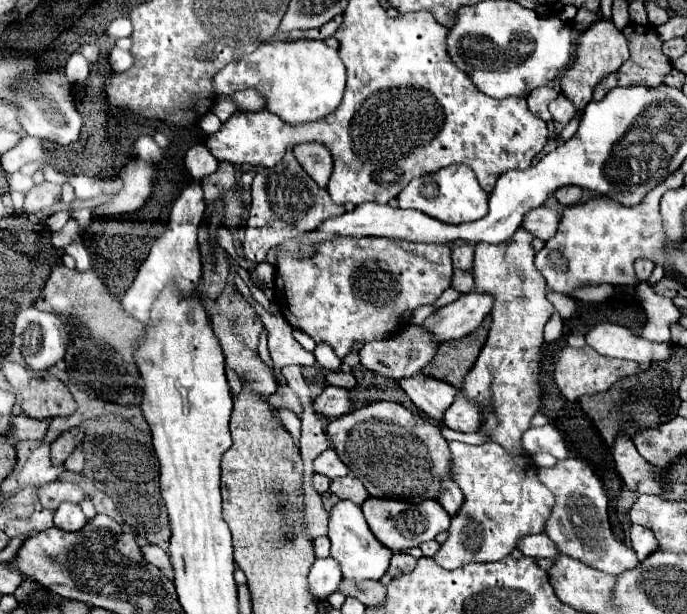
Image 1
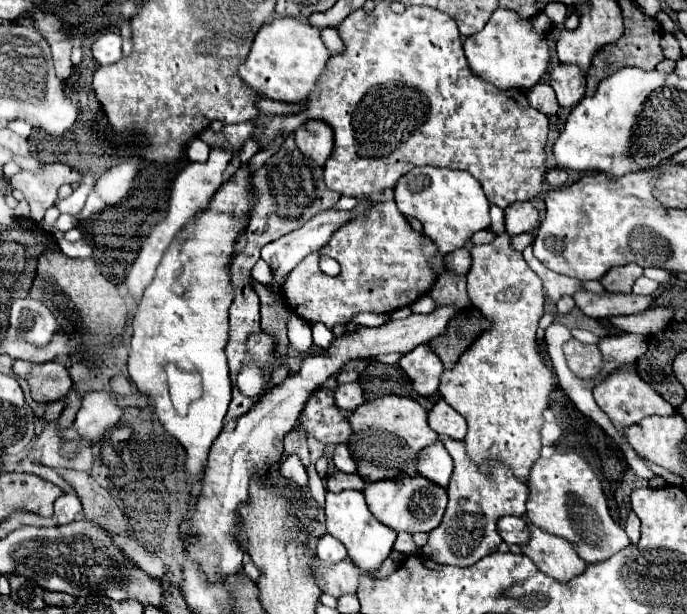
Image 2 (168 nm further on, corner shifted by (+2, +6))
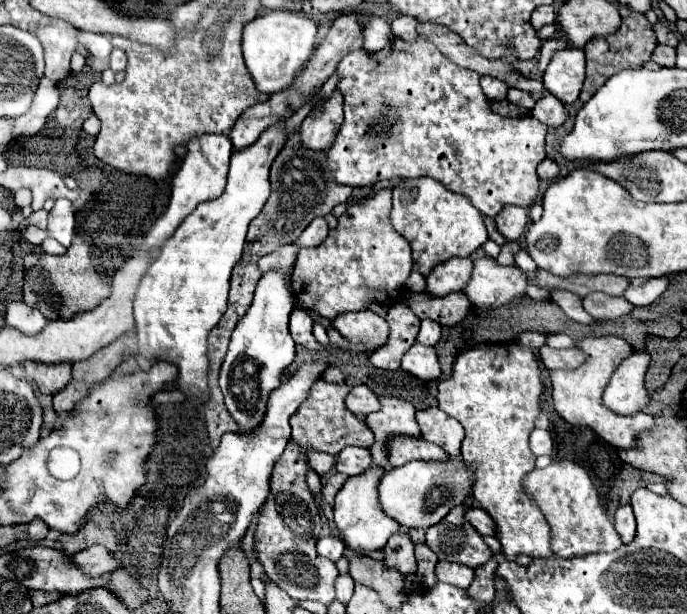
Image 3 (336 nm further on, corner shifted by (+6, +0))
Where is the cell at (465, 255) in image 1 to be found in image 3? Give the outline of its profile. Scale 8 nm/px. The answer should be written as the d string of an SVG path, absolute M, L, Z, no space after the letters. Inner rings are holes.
M452 257L438 267L434 267L432 275L426 279L426 293L434 297L448 295L452 291L462 291L464 285L470 281L472 275L472 261L466 257Z

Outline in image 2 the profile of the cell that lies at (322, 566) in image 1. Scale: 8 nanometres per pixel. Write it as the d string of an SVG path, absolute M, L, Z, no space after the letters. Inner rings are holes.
M328 533L320 537L320 541L316 545L316 553L326 563L338 563L338 561L346 559L346 547L342 547L342 543Z

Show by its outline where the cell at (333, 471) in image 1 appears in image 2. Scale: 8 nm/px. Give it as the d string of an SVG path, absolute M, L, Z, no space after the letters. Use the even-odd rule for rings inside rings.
M338 445L336 451L334 451L334 457L332 457L336 469L344 471L344 473L354 473L356 471L356 461L350 453L350 449L346 445Z

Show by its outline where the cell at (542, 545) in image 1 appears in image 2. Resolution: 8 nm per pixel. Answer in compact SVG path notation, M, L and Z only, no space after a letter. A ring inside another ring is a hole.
M504 515L502 519L498 519L498 533L506 543L516 543L516 545L524 545L530 539L526 519L512 515Z

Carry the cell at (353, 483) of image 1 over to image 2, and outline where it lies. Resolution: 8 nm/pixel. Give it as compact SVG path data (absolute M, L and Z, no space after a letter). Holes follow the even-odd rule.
M334 471L332 475L328 475L328 489L332 493L340 493L344 489L356 489L356 491L362 491L364 489L364 479L356 473L342 473L342 471Z

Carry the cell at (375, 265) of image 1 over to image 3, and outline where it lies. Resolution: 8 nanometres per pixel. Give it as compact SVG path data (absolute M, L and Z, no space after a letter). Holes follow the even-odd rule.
M380 191L374 197L348 205L346 213L338 217L338 225L330 229L324 243L316 247L302 247L292 271L292 293L296 301L300 301L306 309L314 315L334 321L342 313L350 311L364 311L372 303L380 303L392 307L398 303L398 297L406 295L406 281L412 273L412 249L410 243L392 227L390 223L390 209L392 209L392 191Z

